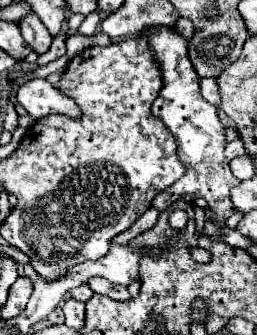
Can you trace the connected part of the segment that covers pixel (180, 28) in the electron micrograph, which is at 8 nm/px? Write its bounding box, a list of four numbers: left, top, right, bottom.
[174,17,196,41]

